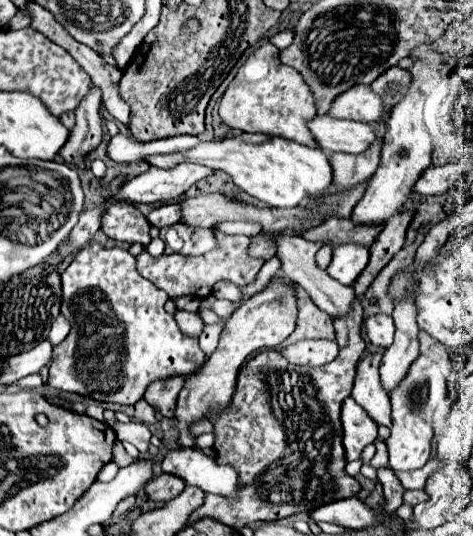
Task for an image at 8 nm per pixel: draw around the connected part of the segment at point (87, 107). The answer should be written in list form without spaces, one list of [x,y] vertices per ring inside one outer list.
[[[91,87],[91,91],[83,97],[79,107],[75,109],[77,113],[77,123],[71,129],[71,135],[61,149],[61,159],[69,165],[75,165],[77,169],[85,171],[85,157],[95,151],[103,139],[103,123],[99,117],[99,107],[101,107],[101,91],[99,87]]]

